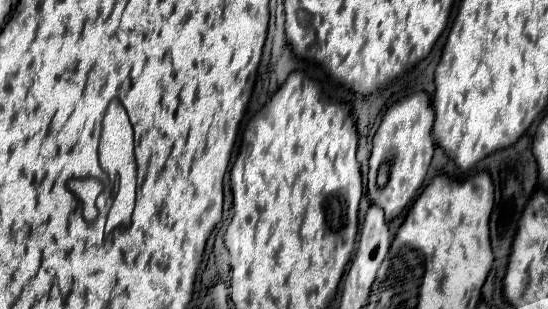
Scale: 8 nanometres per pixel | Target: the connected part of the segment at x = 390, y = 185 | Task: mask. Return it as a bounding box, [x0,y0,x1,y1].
[367,92,435,218]

